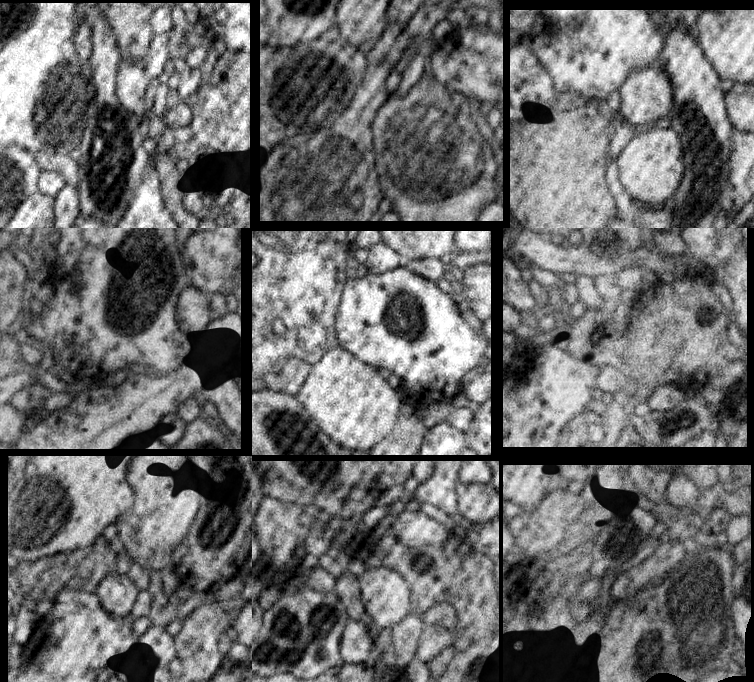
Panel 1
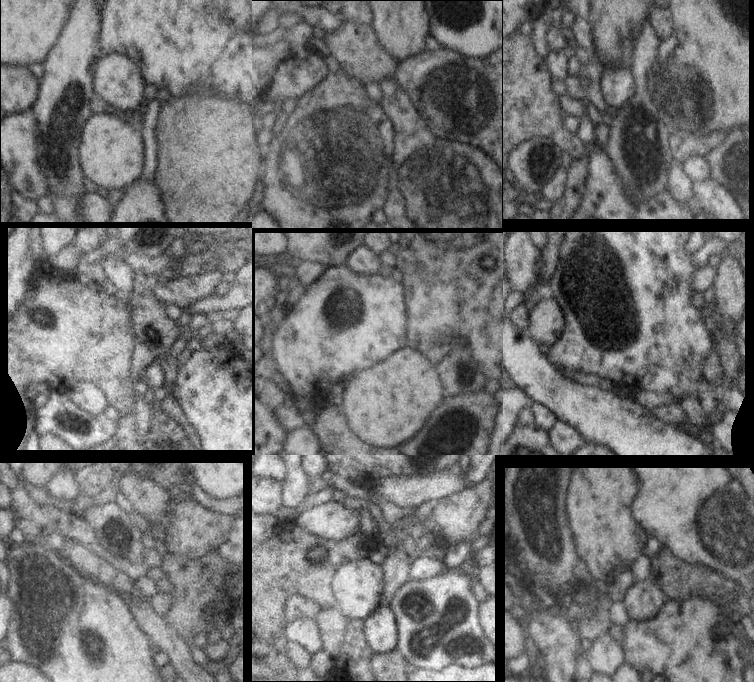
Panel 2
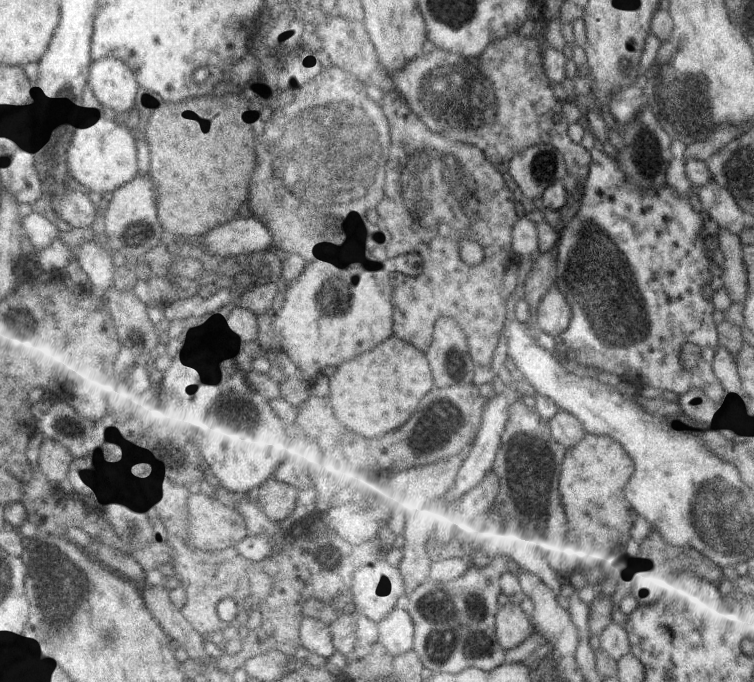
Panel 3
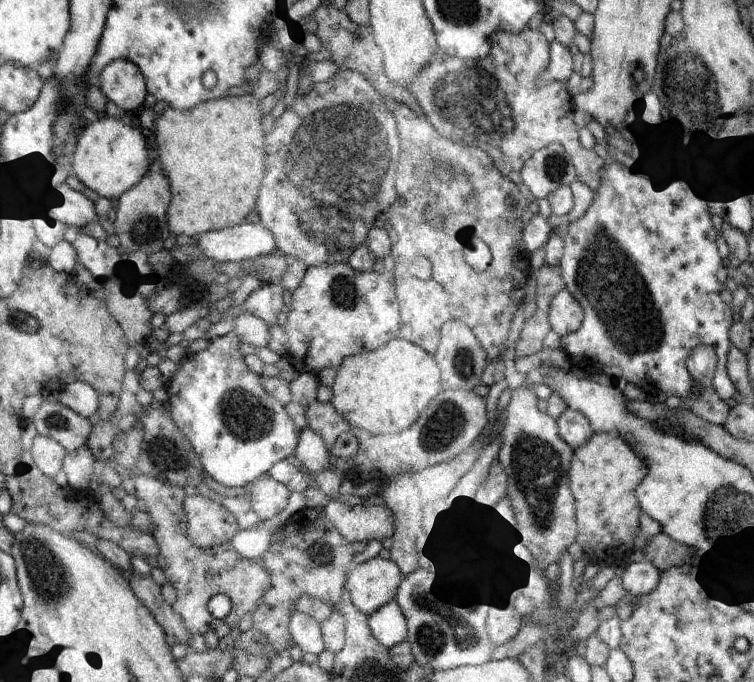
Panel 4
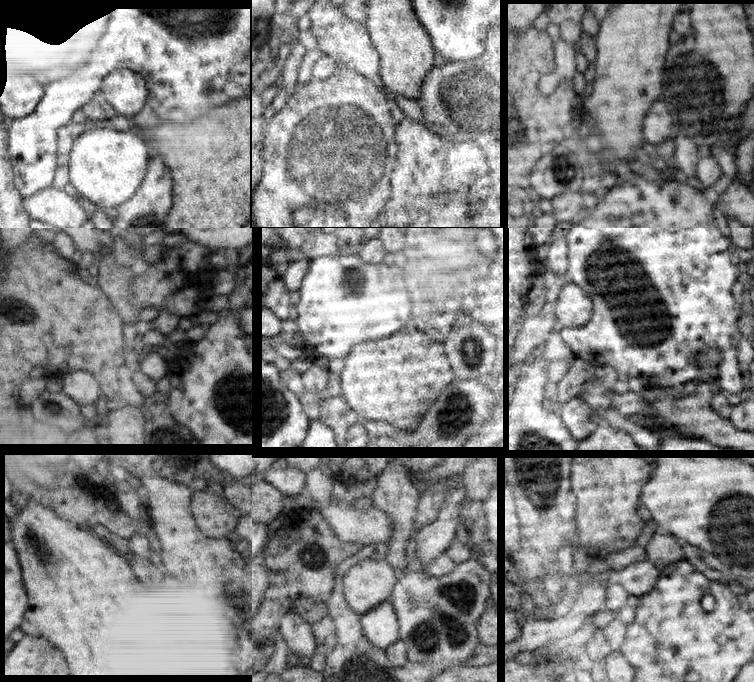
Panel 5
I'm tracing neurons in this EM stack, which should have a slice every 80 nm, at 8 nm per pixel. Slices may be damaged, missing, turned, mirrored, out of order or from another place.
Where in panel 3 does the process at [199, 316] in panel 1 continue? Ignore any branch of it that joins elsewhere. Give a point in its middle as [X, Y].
[554, 315]

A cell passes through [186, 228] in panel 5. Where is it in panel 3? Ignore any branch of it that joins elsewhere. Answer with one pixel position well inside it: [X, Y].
[249, 236]

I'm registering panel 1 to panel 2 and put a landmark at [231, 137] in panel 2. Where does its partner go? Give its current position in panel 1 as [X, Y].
[530, 152]

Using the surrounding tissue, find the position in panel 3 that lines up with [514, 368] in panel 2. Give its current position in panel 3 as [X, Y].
[515, 361]

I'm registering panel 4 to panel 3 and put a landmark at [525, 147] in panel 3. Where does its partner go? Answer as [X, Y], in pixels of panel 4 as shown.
[533, 150]

